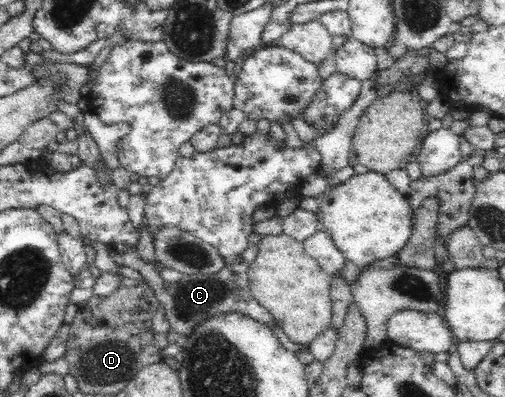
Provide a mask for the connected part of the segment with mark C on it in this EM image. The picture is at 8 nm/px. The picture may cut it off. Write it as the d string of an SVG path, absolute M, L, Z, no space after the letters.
M117 244L114 246L107 246L108 253L112 259L125 267L131 267L135 271L139 271L143 276L144 281L156 293L160 305L165 308L165 317L170 321L170 329L183 340L191 335L191 329L195 329L197 324L209 317L215 317L219 313L229 313L229 311L239 312L251 319L263 322L269 327L276 325L275 318L269 313L249 291L247 269L250 263L253 263L257 257L257 244L249 244L245 251L240 255L240 260L237 263L230 264L227 262L222 270L217 273L203 272L200 274L184 274L180 281L176 283L165 282L161 277L154 264L143 260L137 254L135 246L127 244Z

